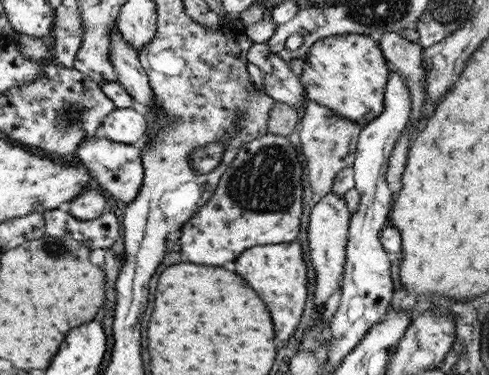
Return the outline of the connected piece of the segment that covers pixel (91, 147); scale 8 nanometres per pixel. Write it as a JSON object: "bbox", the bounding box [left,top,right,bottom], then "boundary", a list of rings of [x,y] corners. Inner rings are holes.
{"bbox":[76,136,144,204],"boundary":[[[87,136],[77,148],[76,156],[82,165],[92,171],[92,178],[98,181],[101,190],[110,193],[120,204],[129,204],[140,193],[144,179],[143,149],[139,144],[109,141],[101,136]]]}

